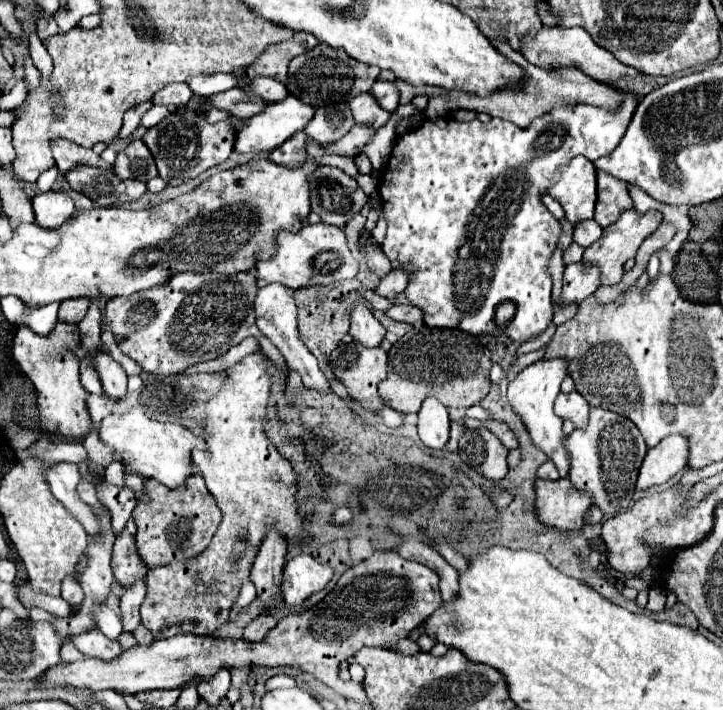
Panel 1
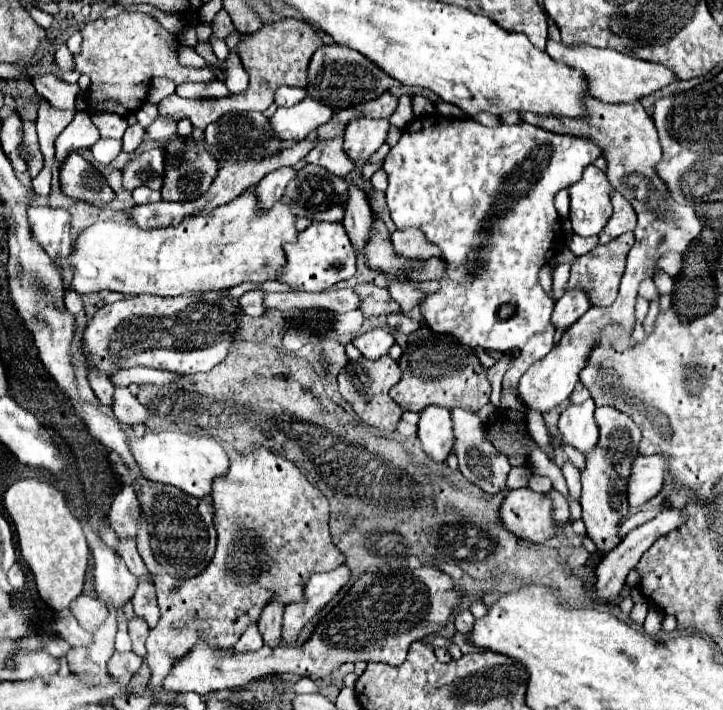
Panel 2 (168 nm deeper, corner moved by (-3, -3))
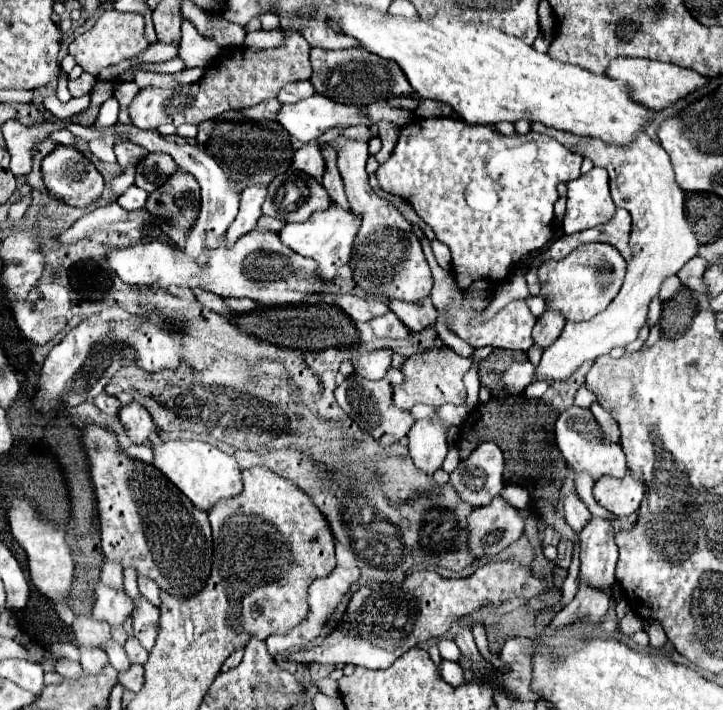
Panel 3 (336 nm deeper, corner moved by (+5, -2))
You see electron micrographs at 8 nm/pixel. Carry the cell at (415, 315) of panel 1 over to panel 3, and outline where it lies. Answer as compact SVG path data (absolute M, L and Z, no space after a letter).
M390 311L382 317L374 317L370 321L370 327L376 337L402 339L402 337L408 337L408 333L410 333L410 329L406 329L406 325L402 325L402 321L398 321L398 317L394 317L394 313L390 313Z

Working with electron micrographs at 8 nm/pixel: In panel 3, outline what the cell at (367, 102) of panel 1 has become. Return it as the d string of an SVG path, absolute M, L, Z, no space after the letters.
M338 135L334 141L330 141L330 145L336 149L338 155L338 169L344 179L350 207L362 219L360 231L354 241L354 253L348 263L354 273L354 281L366 293L372 295L380 295L386 299L394 297L402 301L420 301L432 289L430 267L422 253L420 241L412 233L412 225L396 211L394 205L376 197L368 185L366 175L366 161L370 157L368 141Z

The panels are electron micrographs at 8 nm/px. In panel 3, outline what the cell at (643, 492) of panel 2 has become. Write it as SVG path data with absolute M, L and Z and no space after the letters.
M628 471L620 479L610 475L600 477L594 485L594 499L616 517L628 517L640 507L644 491L646 485Z

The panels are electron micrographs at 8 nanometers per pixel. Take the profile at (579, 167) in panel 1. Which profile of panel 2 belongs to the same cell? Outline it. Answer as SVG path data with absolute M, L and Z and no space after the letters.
M588 166L582 180L570 186L570 222L578 236L596 236L612 216L612 186L602 170Z

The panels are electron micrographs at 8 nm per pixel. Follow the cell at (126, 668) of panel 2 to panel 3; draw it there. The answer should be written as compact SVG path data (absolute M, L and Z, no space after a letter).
M130 665L130 669L120 671L118 673L118 683L136 693L136 689L142 687L142 665Z

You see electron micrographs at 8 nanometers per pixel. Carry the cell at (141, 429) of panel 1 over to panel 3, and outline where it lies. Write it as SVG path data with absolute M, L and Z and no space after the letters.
M176 439L176 441L154 441L150 443L150 447L154 451L152 467L156 467L162 475L166 475L202 511L208 511L214 503L226 497L234 497L242 491L238 463L214 445L202 441Z

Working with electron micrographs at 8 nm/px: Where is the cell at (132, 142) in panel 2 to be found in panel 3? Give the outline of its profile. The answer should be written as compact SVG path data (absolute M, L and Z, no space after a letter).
M120 141L114 147L114 153L116 153L116 159L122 165L122 169L126 169L132 159L142 159L146 155L146 151L142 147L138 147L138 145L130 143L130 141Z

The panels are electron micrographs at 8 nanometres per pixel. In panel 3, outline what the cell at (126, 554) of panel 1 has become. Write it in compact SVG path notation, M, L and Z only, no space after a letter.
M138 597L132 611L132 627L136 639L150 651L158 635L158 607L154 607L146 597Z

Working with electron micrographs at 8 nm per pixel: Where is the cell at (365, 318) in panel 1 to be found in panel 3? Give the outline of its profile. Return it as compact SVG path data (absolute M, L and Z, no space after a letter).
M374 349L368 353L356 355L352 359L352 365L354 365L354 371L358 371L358 375L366 379L380 379L390 367L390 359L392 359L390 349Z

